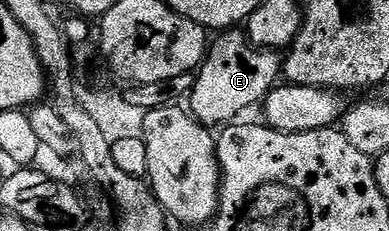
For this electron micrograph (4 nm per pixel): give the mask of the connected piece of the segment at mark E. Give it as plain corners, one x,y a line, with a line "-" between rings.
229,29
217,34
211,40
195,76
197,79
192,87
191,114
209,129
231,124
255,103
256,106
263,104
264,98
277,86
281,75
281,56
275,51
261,51
259,47
252,46
243,30

